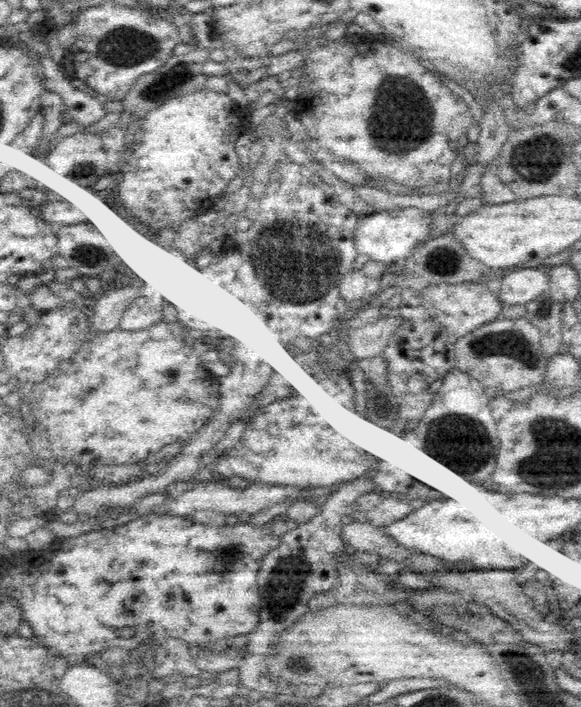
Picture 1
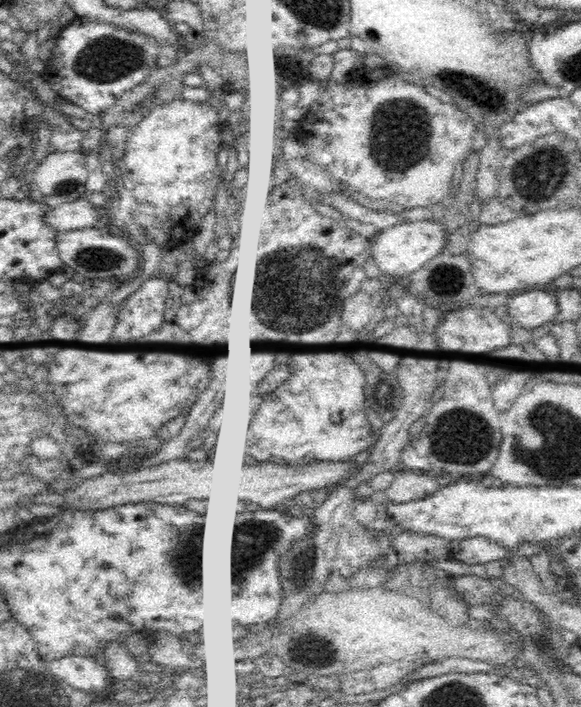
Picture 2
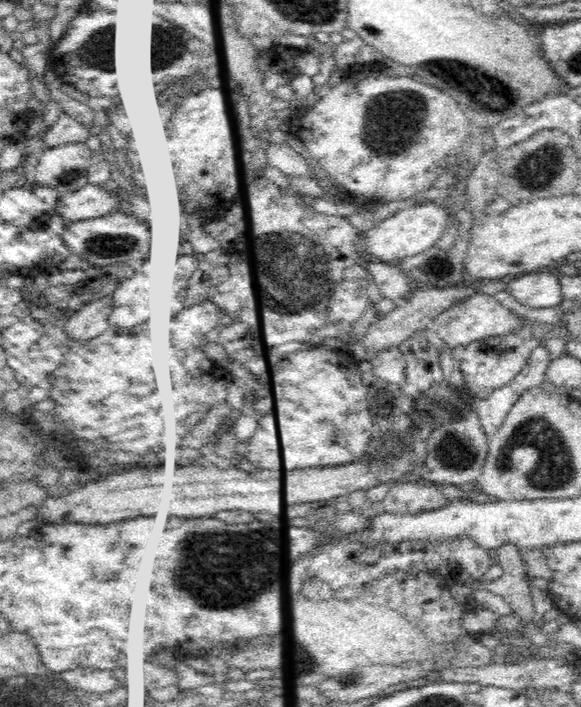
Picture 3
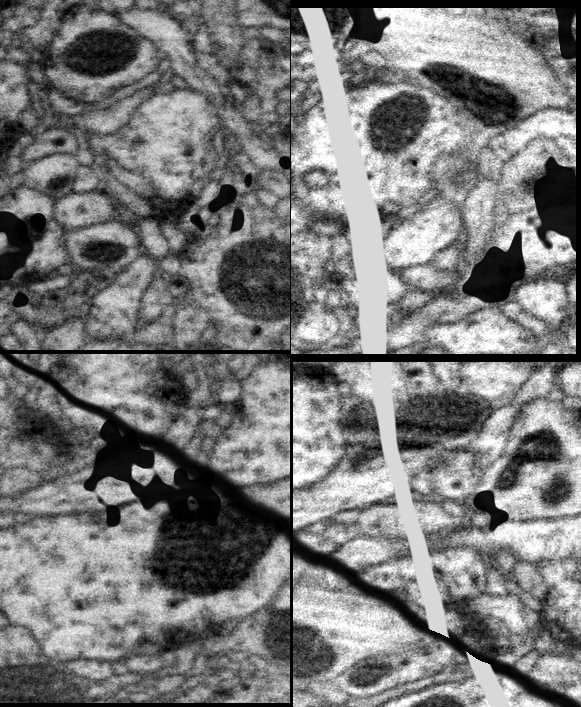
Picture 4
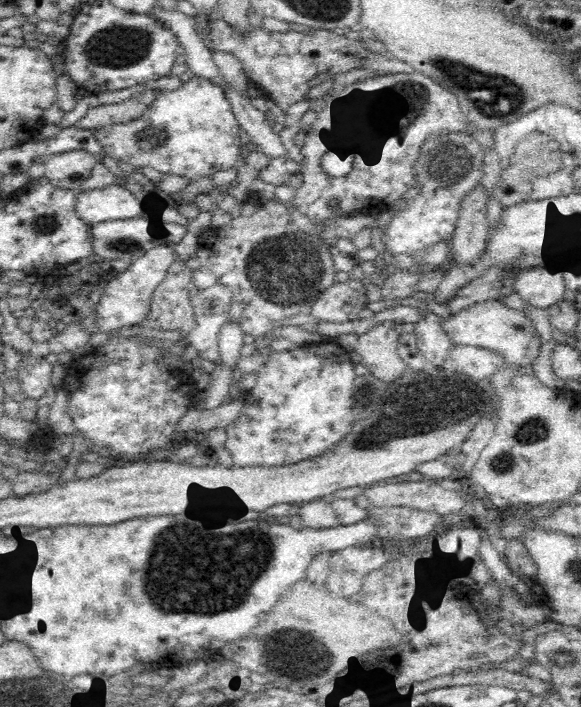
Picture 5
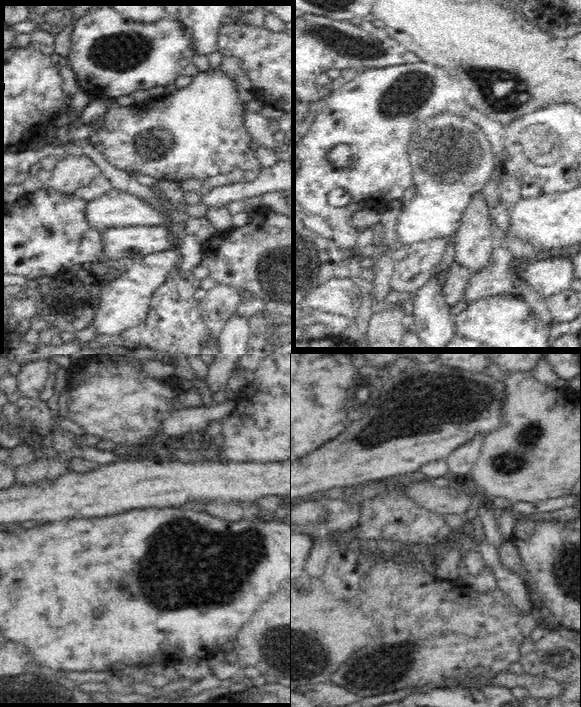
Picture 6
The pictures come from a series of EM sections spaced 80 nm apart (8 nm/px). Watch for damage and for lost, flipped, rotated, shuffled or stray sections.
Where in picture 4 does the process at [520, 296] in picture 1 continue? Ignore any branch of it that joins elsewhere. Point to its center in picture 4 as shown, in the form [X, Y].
[545, 298]

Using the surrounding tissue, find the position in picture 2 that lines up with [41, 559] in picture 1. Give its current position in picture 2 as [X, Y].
[42, 536]

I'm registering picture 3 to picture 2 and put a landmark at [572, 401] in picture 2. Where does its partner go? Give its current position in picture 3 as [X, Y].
[561, 418]

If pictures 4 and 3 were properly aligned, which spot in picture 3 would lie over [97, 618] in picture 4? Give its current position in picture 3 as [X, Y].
[96, 632]

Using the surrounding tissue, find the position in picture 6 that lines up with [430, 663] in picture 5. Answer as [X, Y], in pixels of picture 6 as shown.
[428, 663]

